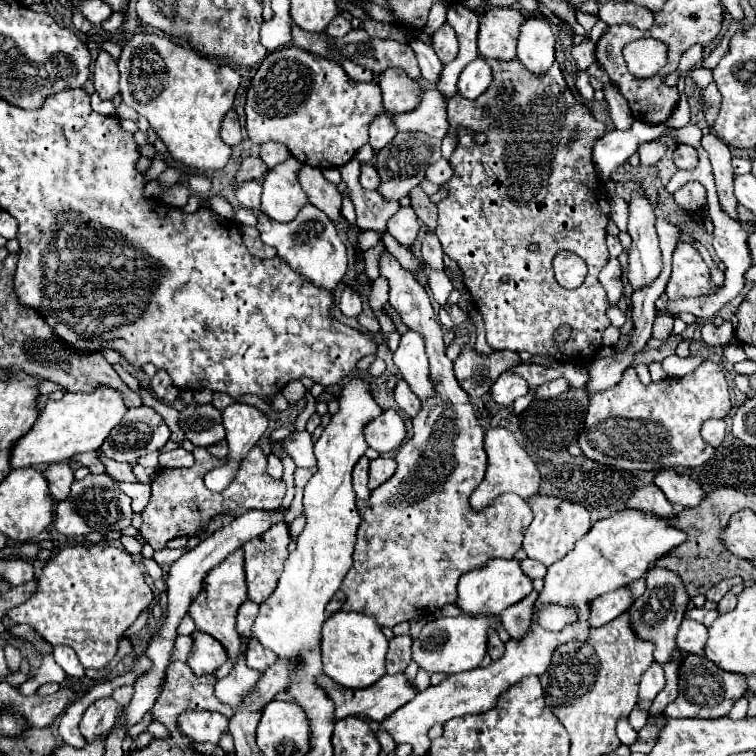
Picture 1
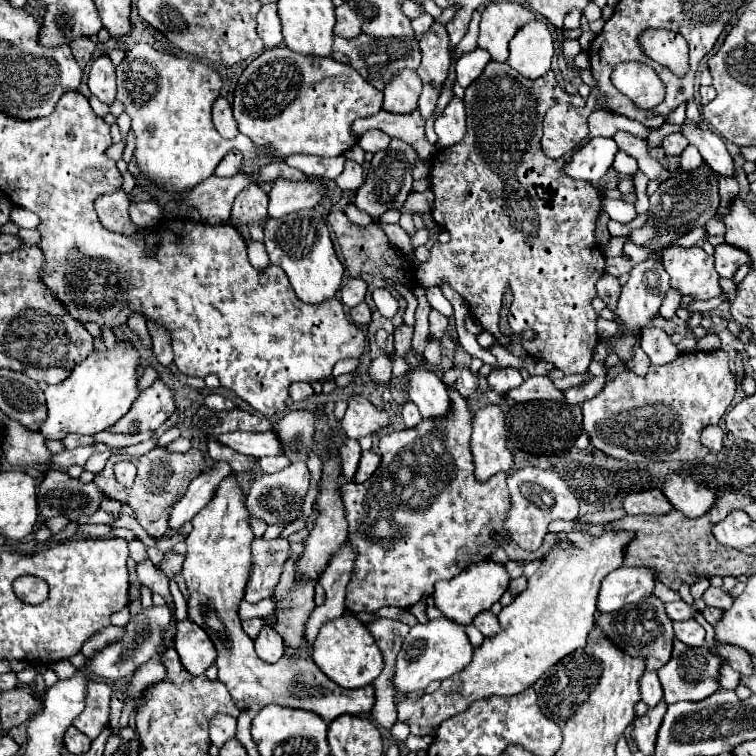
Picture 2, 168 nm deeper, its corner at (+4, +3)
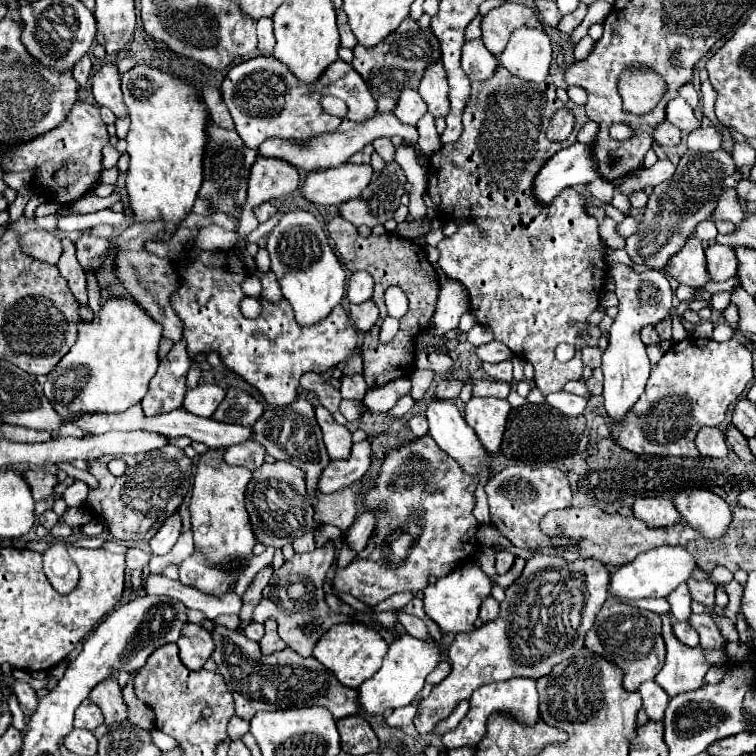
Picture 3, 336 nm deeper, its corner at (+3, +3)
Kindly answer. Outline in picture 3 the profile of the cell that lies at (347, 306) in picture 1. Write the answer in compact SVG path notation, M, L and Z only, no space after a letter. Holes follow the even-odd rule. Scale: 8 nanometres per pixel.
M353 273L347 283L347 299L349 303L363 303L373 295L373 279L369 273Z

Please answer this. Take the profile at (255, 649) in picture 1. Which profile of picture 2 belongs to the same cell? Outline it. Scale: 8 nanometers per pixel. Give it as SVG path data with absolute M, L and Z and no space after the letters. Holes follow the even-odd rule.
M264 625L264 627L262 627L262 631L260 631L260 635L256 637L254 645L256 645L258 657L262 657L266 663L276 663L276 661L284 655L282 637L280 637L270 625Z

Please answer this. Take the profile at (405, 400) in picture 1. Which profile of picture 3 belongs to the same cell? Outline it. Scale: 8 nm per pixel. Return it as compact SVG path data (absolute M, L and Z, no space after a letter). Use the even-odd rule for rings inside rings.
M421 413L413 415L409 419L409 427L415 433L415 437L423 437L427 433L427 419L425 419L425 415L421 415Z

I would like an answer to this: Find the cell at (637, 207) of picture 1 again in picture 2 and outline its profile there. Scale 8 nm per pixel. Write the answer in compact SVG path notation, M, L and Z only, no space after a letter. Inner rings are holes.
M646 259L642 263L638 263L632 271L630 271L630 279L628 283L622 287L622 295L618 299L618 307L616 307L616 315L620 319L620 323L624 325L624 333L616 335L616 341L612 345L614 353L618 355L618 359L622 363L628 363L634 357L634 347L638 345L638 333L642 331L642 327L650 325L650 321L654 317L658 317L658 309L662 305L662 299L666 295L666 291L670 289L670 277L664 271L662 263L656 259Z

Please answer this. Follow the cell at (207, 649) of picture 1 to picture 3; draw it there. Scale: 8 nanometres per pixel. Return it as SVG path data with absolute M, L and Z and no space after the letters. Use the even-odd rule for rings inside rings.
M187 623L181 629L177 647L179 647L179 657L181 657L183 665L189 667L191 671L203 669L205 661L211 657L213 649L215 649L211 633L195 623Z

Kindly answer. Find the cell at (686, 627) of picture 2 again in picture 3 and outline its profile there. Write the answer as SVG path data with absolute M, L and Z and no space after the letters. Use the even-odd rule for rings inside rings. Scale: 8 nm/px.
M677 621L673 625L673 633L677 635L677 639L689 647L699 647L699 633L691 627L689 621Z

